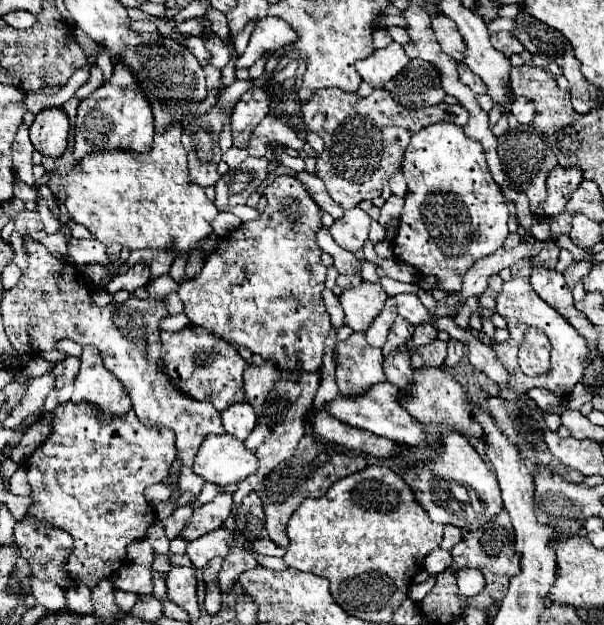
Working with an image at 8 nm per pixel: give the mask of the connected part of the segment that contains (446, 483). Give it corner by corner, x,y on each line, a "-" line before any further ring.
455,430
443,434
443,446
437,458
421,468
421,474
417,470
401,470
399,474
411,486
417,500
423,504
433,522
451,524
463,530
475,530
503,510
501,490
495,474
483,462
477,450

